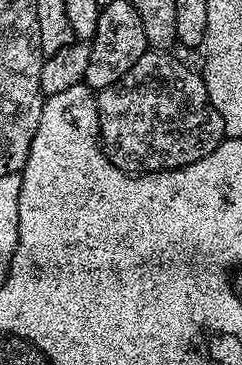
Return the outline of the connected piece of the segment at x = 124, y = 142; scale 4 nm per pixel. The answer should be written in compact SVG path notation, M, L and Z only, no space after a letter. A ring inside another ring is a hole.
M148 52L141 56L141 60L137 60L137 64L133 64L133 68L129 68L129 72L125 72L125 76L121 76L119 85L110 86L104 90L98 91L97 101L99 103L99 137L103 151L107 154L108 160L117 168L121 168L126 174L152 174L153 172L161 172L162 170L176 170L182 166L193 164L197 160L201 160L205 156L209 156L213 152L213 148L217 148L223 143L223 121L217 112L217 108L213 108L213 104L209 100L209 92L207 86L203 82L202 73L190 70L183 62L178 62L171 52Z

